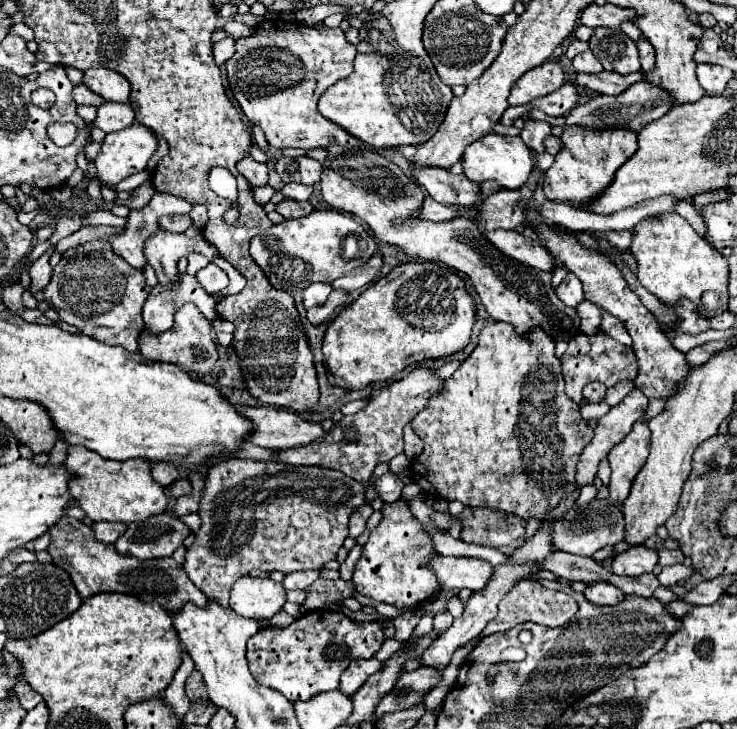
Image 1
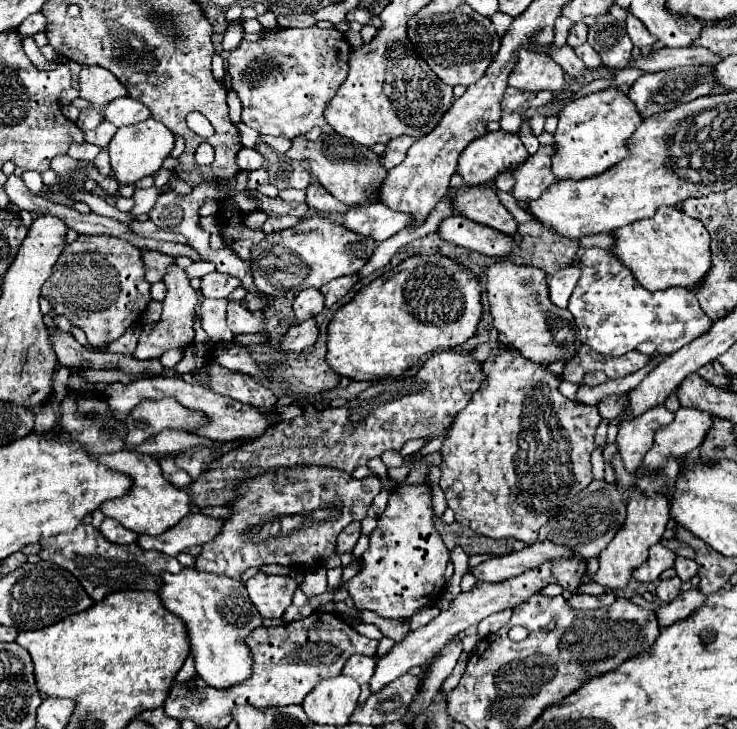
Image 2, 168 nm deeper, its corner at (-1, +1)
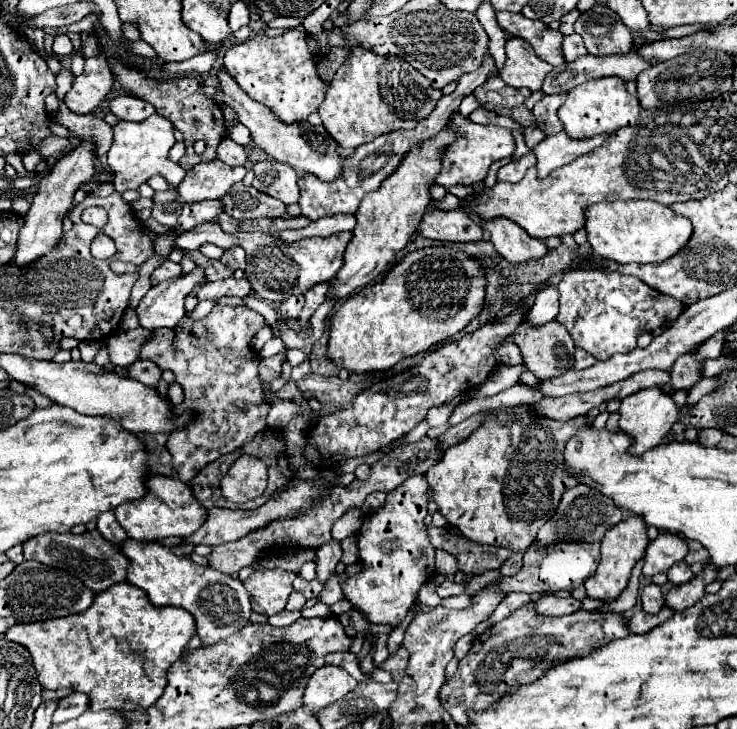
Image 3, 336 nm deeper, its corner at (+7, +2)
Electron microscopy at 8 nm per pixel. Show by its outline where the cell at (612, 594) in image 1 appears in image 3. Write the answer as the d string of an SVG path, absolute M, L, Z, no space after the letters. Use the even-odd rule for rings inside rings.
M542 596L534 602L534 610L540 616L564 616L564 614L572 614L576 610L580 610L580 600L572 598L572 596Z

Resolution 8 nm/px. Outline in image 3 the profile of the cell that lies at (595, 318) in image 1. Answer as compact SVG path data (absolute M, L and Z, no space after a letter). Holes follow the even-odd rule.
M584 264L564 272L558 282L560 312L556 322L560 322L576 342L596 360L608 360L618 352L632 352L636 348L638 334L652 332L660 328L666 320L676 320L684 310L680 300L674 300L662 292L654 292L650 286L634 276L604 274L600 270L588 270Z

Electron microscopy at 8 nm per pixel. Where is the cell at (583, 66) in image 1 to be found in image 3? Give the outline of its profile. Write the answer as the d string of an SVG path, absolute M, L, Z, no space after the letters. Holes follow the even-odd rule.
M580 34L564 36L560 50L562 50L562 56L564 56L566 62L574 62L578 56L586 54L586 46L584 46L584 40L582 40Z

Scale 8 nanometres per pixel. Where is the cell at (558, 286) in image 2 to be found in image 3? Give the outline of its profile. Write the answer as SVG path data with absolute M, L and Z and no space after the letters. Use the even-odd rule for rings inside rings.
M546 286L538 292L534 308L528 314L530 326L544 326L552 322L558 314L558 290L556 286Z

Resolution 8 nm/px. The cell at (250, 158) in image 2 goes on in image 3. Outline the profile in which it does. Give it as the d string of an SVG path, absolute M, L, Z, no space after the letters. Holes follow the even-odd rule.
M224 138L220 144L218 144L218 158L222 162L226 162L228 166L244 166L246 162L246 152L240 144L236 144L234 140L230 138Z

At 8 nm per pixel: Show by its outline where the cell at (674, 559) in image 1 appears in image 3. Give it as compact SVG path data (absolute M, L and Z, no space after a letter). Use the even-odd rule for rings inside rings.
M678 562L668 570L668 580L672 584L684 584L690 578L694 578L694 574L692 574L692 570L690 570L690 566L686 562Z

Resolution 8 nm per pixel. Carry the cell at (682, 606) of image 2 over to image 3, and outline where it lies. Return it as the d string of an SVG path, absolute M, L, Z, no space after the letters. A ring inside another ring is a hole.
M662 608L662 612L658 614L658 616L646 616L642 610L640 612L636 612L630 620L628 620L628 630L632 632L632 634L646 634L646 632L650 632L654 626L658 626L658 624L662 624L664 620L668 620L670 616L672 616L674 612L670 612L670 608Z

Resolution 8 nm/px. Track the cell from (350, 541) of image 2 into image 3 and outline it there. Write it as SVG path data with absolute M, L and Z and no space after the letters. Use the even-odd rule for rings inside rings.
M330 540L328 544L322 544L320 548L316 548L316 556L314 556L316 580L326 584L328 578L334 576L334 570L336 570L336 564L340 562L340 558L342 558L342 548L340 548L338 540Z

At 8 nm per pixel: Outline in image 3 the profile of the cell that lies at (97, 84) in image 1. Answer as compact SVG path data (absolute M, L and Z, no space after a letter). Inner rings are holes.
M102 50L100 56L86 58L84 72L74 78L70 92L64 96L64 104L74 114L80 114L80 116L90 114L108 96L112 84L114 80L108 66L108 56L106 56L106 50Z

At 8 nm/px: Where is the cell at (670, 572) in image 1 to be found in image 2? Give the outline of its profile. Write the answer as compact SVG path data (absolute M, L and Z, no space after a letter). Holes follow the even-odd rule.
M672 577L672 579L666 579L666 581L660 581L658 589L656 589L656 595L658 595L658 601L662 603L670 603L672 599L676 599L680 595L680 577Z

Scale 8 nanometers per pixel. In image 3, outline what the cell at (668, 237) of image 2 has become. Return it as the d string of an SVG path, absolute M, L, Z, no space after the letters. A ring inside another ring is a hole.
M628 200L628 202L600 202L586 208L586 232L592 252L614 260L618 264L654 264L662 262L690 240L692 224L684 216L674 214L668 206L652 200Z

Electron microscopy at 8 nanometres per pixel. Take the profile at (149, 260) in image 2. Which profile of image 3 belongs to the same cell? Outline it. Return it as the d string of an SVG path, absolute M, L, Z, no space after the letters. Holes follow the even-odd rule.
M166 260L152 272L152 286L160 284L162 280L170 280L170 278L178 278L178 276L182 276L182 266Z

